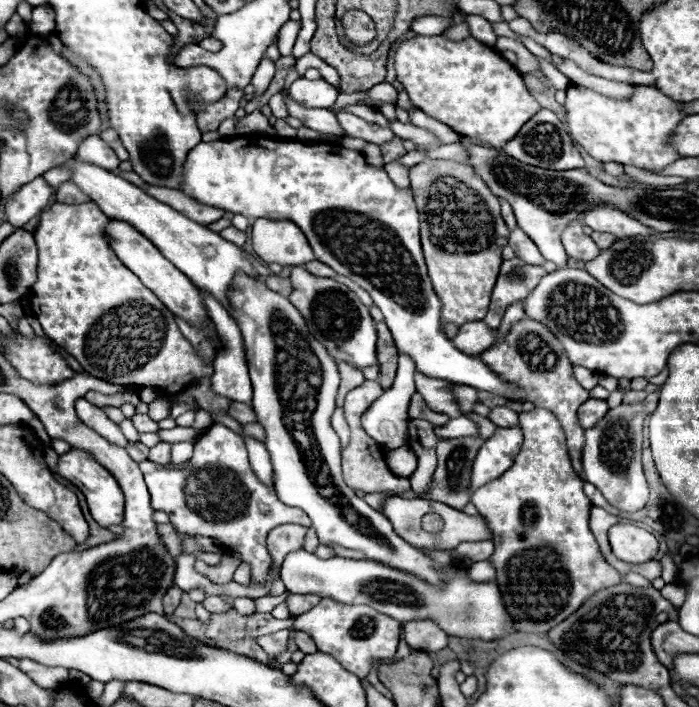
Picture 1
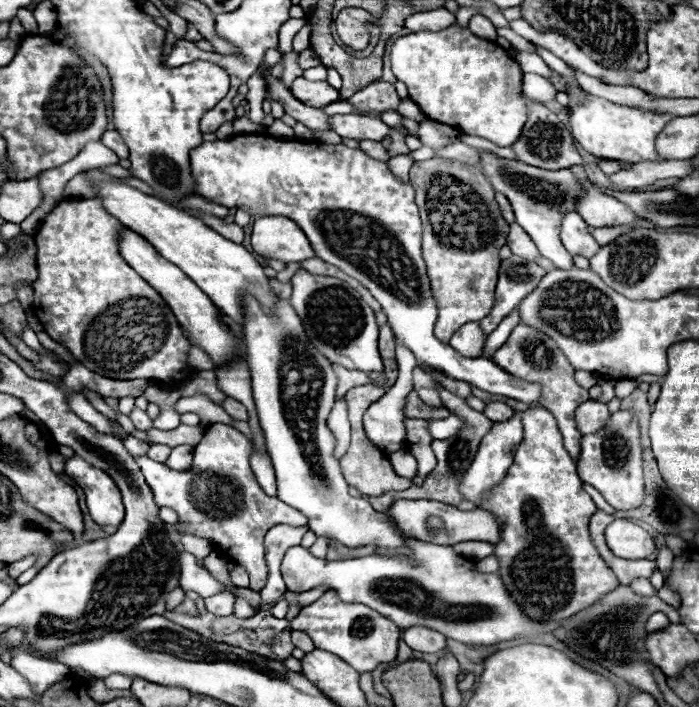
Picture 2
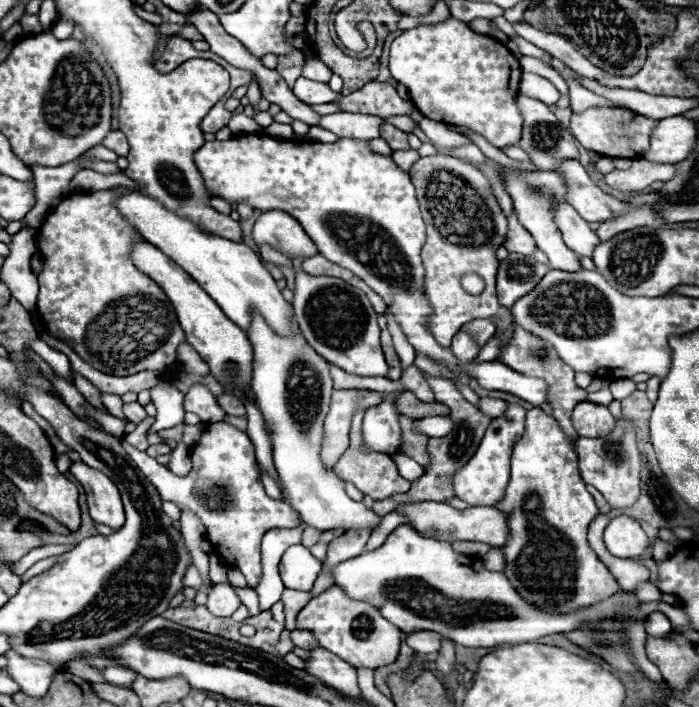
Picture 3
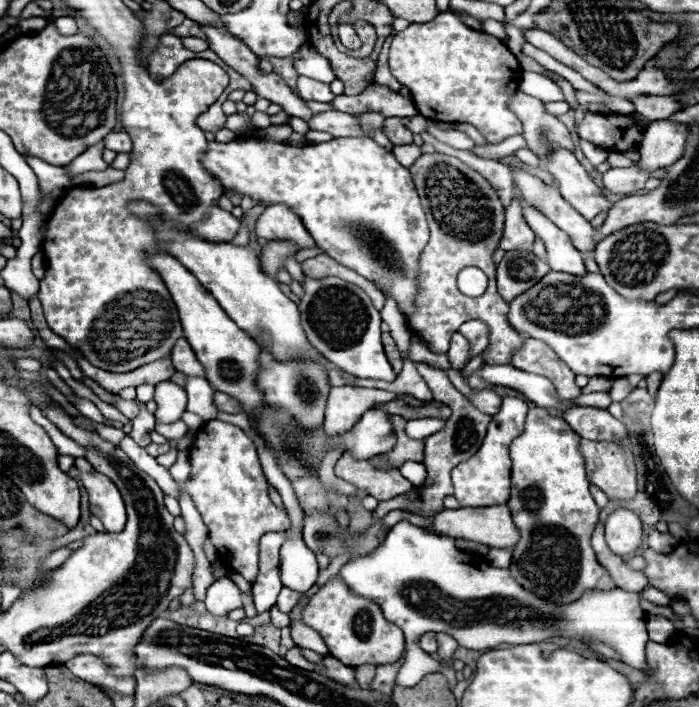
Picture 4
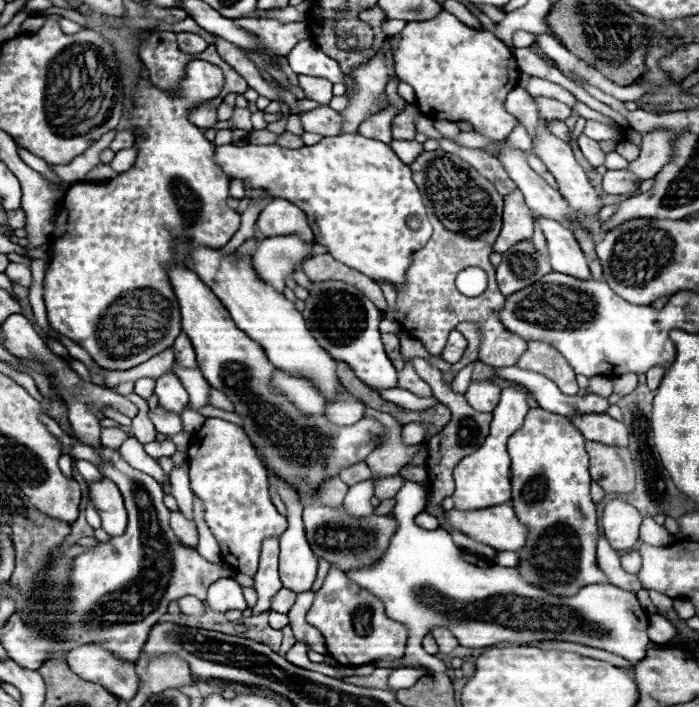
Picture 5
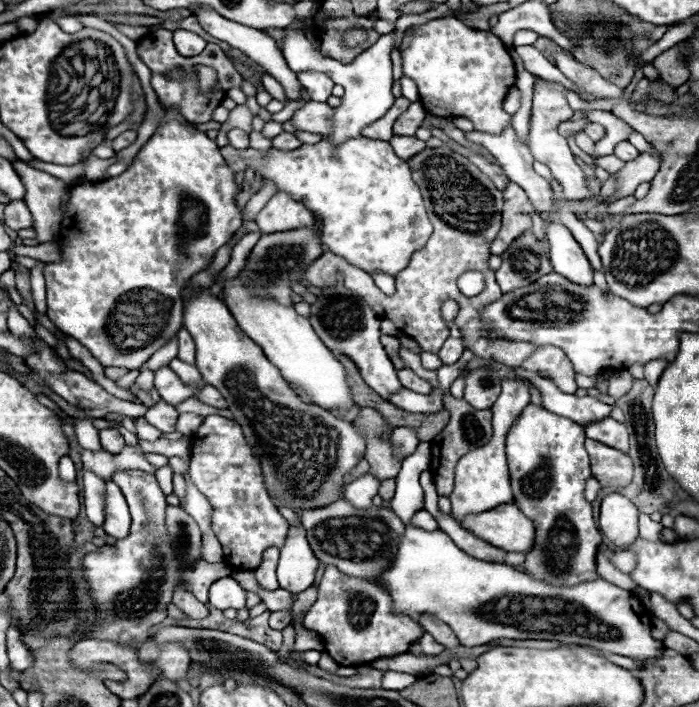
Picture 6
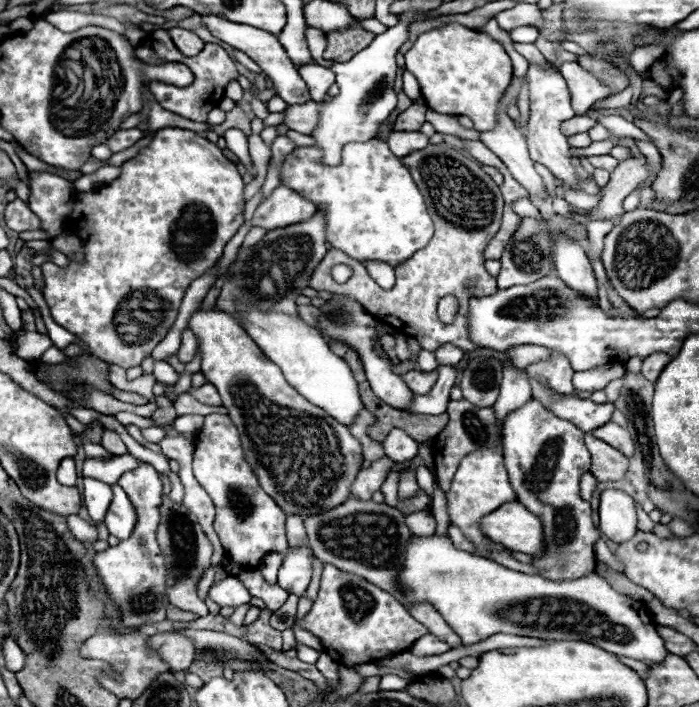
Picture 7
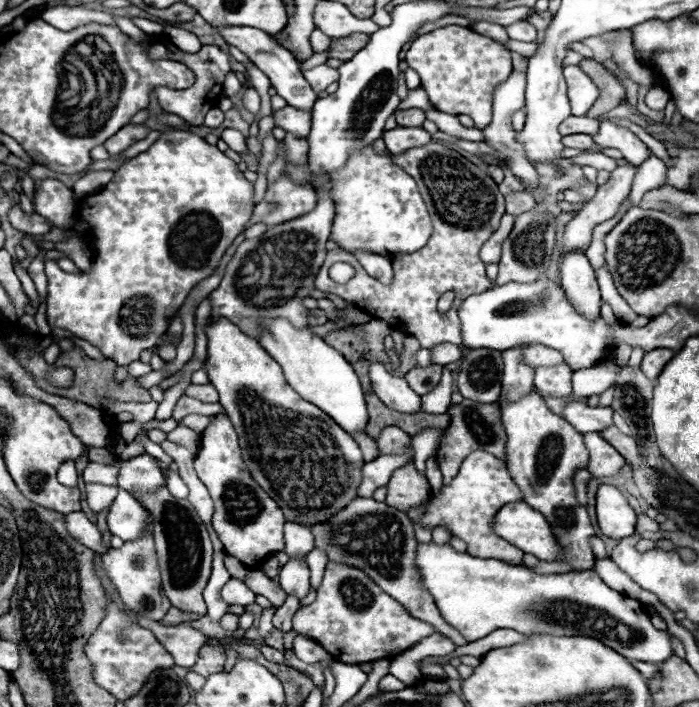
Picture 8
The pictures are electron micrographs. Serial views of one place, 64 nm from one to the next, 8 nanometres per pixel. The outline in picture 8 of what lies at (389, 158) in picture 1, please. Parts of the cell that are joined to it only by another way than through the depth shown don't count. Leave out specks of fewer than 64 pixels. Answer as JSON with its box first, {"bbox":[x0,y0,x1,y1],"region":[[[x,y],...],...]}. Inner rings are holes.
{"bbox":[396,108,425,128],"region":[[[418,108],[396,112],[396,122],[398,122],[398,126],[406,126],[406,128],[422,126],[425,119],[425,112]]]}

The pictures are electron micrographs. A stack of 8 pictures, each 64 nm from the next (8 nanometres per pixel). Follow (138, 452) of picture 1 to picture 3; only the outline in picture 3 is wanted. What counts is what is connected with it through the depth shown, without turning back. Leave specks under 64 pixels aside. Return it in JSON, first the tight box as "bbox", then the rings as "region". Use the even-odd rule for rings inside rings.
{"bbox":[124,424,150,452],"region":[[[138,424],[132,434],[126,434],[126,436],[124,436],[124,440],[126,440],[128,444],[132,444],[134,448],[138,448],[138,450],[144,452],[144,450],[150,446],[148,440],[146,440],[146,432],[148,432],[148,424]]]}

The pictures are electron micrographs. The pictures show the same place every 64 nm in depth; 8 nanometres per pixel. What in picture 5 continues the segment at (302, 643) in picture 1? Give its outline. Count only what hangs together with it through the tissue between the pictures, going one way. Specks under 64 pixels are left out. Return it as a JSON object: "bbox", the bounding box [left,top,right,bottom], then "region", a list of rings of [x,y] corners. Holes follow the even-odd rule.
{"bbox":[288,592,326,654],"region":[[[312,592],[298,594],[296,604],[294,604],[292,610],[288,612],[290,626],[292,626],[294,638],[296,638],[298,642],[304,642],[304,644],[308,644],[308,648],[312,648],[312,650],[316,650],[316,652],[320,652],[320,654],[326,654],[326,644],[324,644],[322,634],[320,634],[318,630],[314,630],[312,626],[308,626],[306,620],[304,620],[304,616],[306,616],[306,612],[308,612],[312,600],[314,600],[314,594],[312,594]]]}

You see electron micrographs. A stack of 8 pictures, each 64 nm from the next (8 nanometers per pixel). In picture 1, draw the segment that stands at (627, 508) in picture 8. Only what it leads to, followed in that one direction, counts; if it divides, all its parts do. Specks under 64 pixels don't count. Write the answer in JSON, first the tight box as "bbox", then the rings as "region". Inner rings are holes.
{"bbox":[608,524,658,564],"region":[[[614,524],[608,530],[612,552],[628,564],[644,564],[658,552],[658,540],[640,526]]]}

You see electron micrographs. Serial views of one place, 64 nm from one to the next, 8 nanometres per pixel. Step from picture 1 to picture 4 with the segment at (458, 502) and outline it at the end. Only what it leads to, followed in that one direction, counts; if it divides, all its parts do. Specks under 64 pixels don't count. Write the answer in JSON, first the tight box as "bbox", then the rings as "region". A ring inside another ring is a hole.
{"bbox":[372,364,492,518],"region":[[[418,364],[418,372],[420,376],[426,380],[428,388],[432,390],[434,394],[434,400],[436,402],[444,402],[452,408],[452,416],[450,420],[446,420],[446,428],[438,434],[432,434],[428,436],[424,442],[426,442],[426,448],[424,448],[424,466],[428,470],[426,474],[426,480],[416,488],[418,492],[418,500],[408,500],[406,496],[396,496],[392,500],[384,500],[378,504],[378,508],[372,512],[374,518],[384,518],[390,510],[402,510],[402,508],[412,508],[416,514],[424,516],[424,514],[432,514],[432,512],[438,512],[442,508],[442,500],[446,496],[452,496],[454,494],[454,488],[452,488],[452,480],[450,480],[450,472],[452,468],[456,468],[458,464],[462,464],[464,460],[468,460],[470,456],[476,454],[476,450],[480,448],[484,436],[486,436],[486,428],[492,420],[492,416],[488,414],[482,414],[480,410],[476,410],[470,400],[466,396],[462,396],[454,386],[452,382],[448,380],[448,376],[442,372],[442,370],[436,370],[436,368],[430,368],[426,364]]]}

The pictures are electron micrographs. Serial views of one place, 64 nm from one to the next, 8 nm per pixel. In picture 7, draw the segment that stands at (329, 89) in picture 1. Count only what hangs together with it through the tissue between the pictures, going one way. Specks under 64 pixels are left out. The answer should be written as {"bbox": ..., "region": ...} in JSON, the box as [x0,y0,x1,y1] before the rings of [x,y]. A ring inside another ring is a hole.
{"bbox":[298,66,336,102],"region":[[[304,66],[298,72],[300,72],[302,80],[308,84],[312,100],[316,102],[323,101],[328,88],[336,82],[334,72],[324,66]]]}

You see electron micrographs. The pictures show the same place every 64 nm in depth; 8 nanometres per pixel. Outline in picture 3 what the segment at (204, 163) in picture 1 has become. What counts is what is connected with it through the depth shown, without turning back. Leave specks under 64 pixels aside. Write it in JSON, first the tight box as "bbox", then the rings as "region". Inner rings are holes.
{"bbox":[194,136,546,406],"region":[[[236,136],[232,140],[212,140],[204,142],[202,148],[194,152],[196,168],[204,180],[206,190],[222,198],[230,204],[250,204],[254,210],[268,212],[268,210],[282,210],[294,216],[300,226],[308,232],[312,242],[316,244],[318,252],[356,274],[364,280],[388,306],[394,320],[400,324],[402,332],[406,334],[408,342],[414,346],[416,352],[430,356],[434,362],[444,362],[454,374],[466,374],[468,378],[476,378],[478,384],[486,390],[508,392],[524,402],[540,406],[546,402],[546,384],[540,378],[520,376],[512,372],[502,362],[466,362],[464,366],[458,364],[450,348],[440,346],[428,328],[428,318],[432,316],[432,306],[424,298],[424,264],[420,258],[422,244],[426,240],[426,226],[422,222],[422,214],[416,202],[414,186],[410,176],[396,168],[392,158],[374,154],[366,140],[350,140],[340,138],[334,144],[310,144],[310,142],[280,142],[268,136]]]}

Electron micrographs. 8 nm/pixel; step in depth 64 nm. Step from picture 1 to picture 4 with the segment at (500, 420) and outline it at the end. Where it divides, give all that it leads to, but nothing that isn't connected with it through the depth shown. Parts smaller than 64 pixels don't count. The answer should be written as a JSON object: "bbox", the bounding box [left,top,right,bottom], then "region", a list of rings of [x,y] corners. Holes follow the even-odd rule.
{"bbox":[470,388,502,414],"region":[[[484,388],[484,390],[474,390],[470,402],[484,414],[498,414],[500,412],[500,406],[502,406],[502,398],[498,394],[494,394],[490,388]]]}

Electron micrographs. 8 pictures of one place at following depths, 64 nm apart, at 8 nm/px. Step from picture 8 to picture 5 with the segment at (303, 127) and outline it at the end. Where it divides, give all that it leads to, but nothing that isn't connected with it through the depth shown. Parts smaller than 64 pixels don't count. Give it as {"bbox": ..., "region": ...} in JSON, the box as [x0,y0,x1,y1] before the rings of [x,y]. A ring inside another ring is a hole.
{"bbox":[300,106,342,136],"region":[[[320,106],[300,114],[302,126],[308,132],[320,132],[322,136],[340,136],[342,134],[342,116],[330,106]]]}

